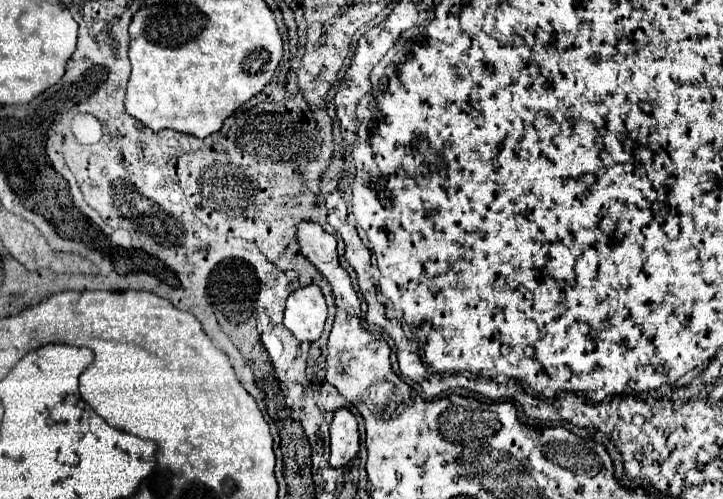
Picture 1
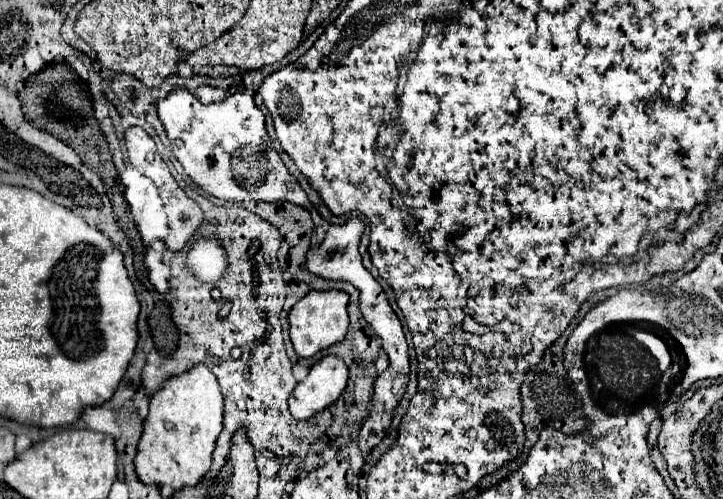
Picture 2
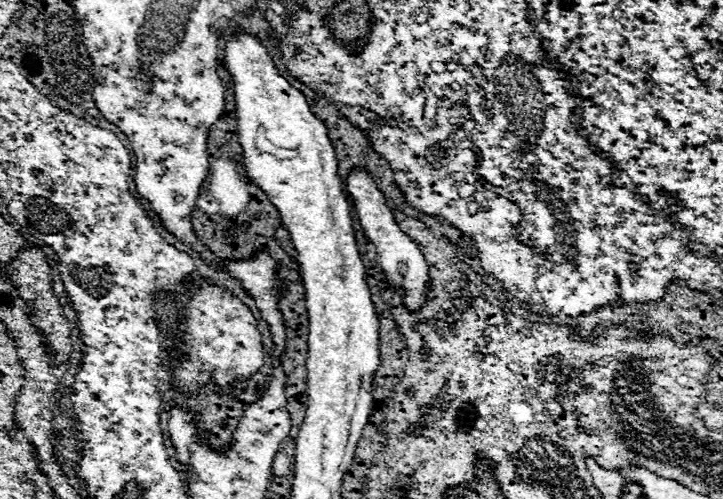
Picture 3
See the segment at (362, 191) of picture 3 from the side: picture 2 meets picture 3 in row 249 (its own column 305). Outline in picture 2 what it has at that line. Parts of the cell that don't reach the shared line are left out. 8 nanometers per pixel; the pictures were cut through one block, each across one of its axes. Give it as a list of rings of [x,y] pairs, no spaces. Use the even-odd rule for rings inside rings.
[[[324,356],[316,362],[308,376],[298,382],[292,396],[288,398],[290,414],[296,420],[308,420],[316,412],[330,406],[346,388],[348,368],[338,356]]]

